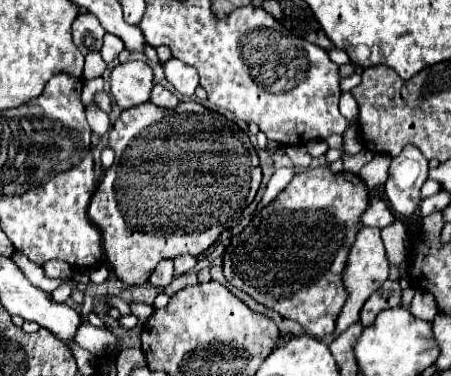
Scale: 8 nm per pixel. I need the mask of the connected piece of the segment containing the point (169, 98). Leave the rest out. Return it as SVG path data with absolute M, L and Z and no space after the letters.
M154 85L154 87L152 87L150 101L152 101L154 105L158 105L158 107L166 107L166 109L178 105L178 97L176 97L174 93L170 93L170 91L168 91L166 87L162 87L162 85Z

